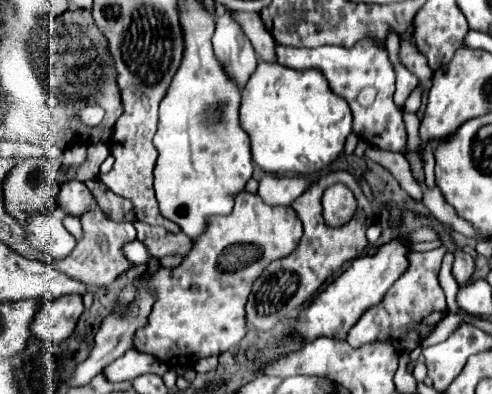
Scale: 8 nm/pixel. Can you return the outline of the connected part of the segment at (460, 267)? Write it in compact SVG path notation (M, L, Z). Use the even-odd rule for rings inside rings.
M454 250L454 264L452 264L452 276L460 286L464 286L474 272L474 260L470 254L462 250Z

